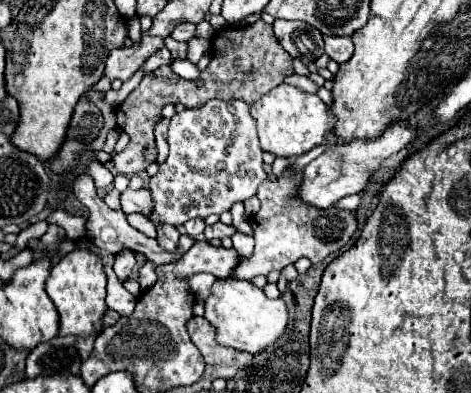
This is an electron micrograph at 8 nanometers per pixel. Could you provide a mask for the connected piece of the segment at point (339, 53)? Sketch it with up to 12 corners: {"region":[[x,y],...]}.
{"region":[[327,35],[325,53],[337,63],[353,55],[349,37]]}

